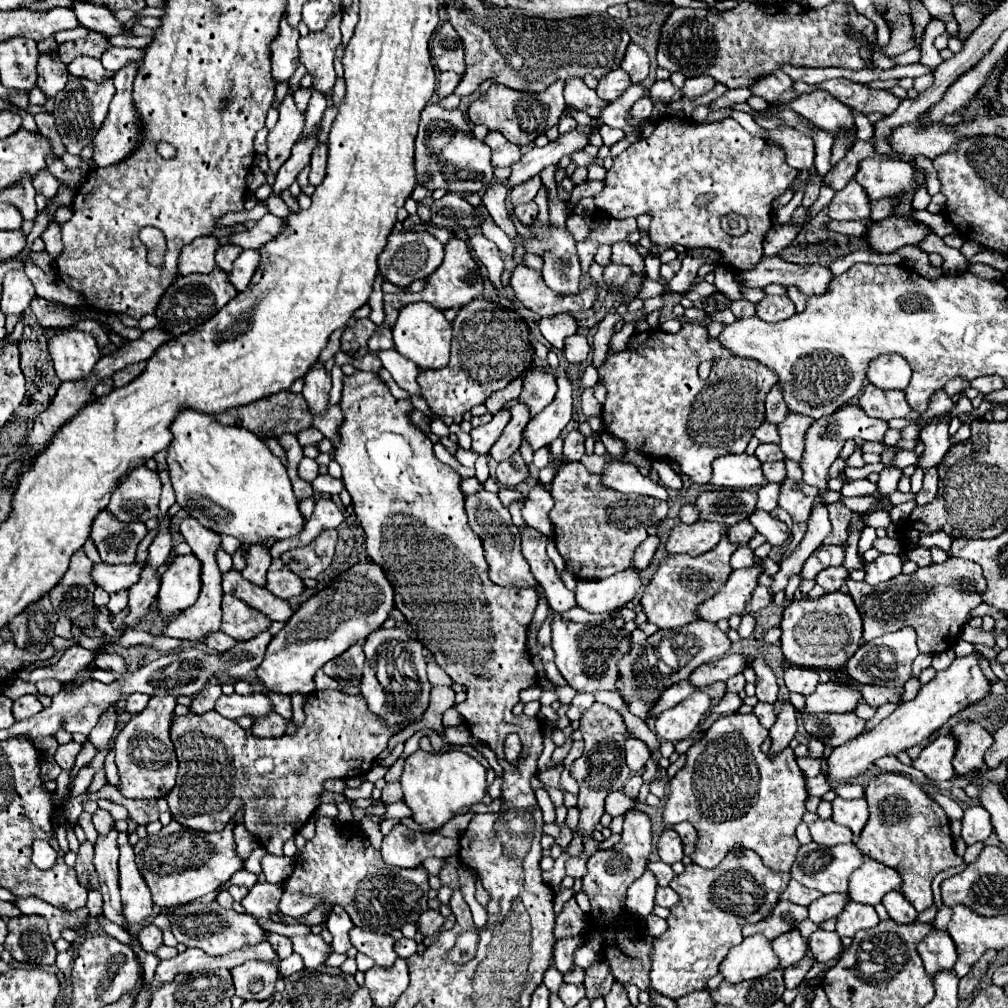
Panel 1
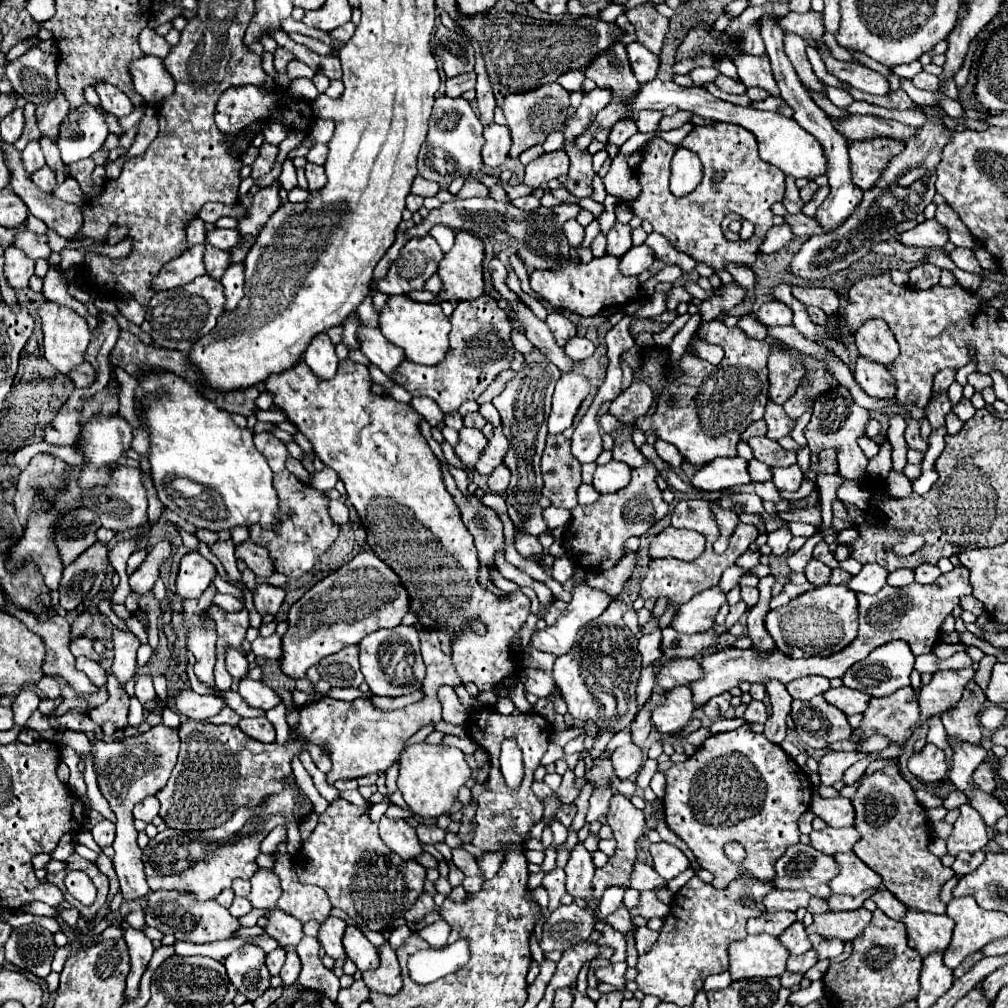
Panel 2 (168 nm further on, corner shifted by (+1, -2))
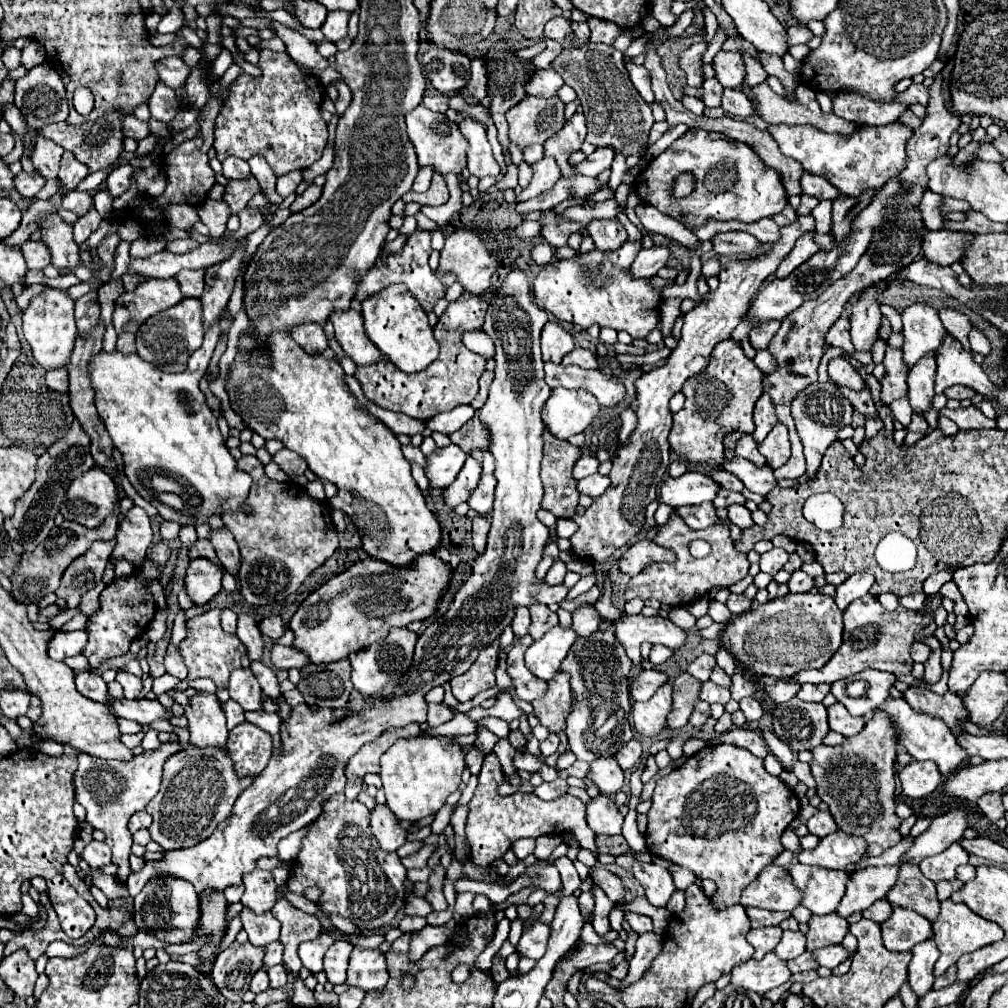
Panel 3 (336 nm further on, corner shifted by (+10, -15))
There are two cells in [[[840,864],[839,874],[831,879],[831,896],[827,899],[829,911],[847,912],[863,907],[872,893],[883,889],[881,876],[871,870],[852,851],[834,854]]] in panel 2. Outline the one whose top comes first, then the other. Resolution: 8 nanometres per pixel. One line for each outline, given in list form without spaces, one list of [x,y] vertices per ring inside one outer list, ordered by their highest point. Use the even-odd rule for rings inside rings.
[[[852,851],[834,854],[840,864],[839,874],[831,879],[832,894],[857,896],[862,893],[875,893],[883,889],[881,876],[871,870],[865,862]]]
[[[871,892],[862,893],[857,896],[849,896],[843,894],[831,894],[827,899],[827,906],[829,911],[834,912],[847,912],[850,910],[858,910],[863,907],[865,900],[868,900],[872,895]]]

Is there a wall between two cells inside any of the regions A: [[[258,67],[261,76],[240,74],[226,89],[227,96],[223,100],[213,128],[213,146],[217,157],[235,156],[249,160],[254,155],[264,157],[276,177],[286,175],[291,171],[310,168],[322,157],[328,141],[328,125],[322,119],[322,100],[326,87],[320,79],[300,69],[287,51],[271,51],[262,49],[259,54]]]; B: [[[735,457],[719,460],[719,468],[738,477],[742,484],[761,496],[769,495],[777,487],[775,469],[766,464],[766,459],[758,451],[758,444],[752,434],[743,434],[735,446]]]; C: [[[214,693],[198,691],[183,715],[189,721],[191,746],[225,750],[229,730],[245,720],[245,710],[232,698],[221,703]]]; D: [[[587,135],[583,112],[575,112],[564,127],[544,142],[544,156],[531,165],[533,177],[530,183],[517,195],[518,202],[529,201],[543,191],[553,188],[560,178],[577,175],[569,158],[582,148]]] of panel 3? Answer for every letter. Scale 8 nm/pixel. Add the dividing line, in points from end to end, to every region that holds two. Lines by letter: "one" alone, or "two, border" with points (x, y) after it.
A: one
B: two, border (736, 456), (739, 455), (747, 458), (758, 465), (765, 464)
C: two, border (221, 703), (220, 706), (225, 716), (228, 730)
D: two, border (545, 156), (552, 157), (556, 161), (562, 177)

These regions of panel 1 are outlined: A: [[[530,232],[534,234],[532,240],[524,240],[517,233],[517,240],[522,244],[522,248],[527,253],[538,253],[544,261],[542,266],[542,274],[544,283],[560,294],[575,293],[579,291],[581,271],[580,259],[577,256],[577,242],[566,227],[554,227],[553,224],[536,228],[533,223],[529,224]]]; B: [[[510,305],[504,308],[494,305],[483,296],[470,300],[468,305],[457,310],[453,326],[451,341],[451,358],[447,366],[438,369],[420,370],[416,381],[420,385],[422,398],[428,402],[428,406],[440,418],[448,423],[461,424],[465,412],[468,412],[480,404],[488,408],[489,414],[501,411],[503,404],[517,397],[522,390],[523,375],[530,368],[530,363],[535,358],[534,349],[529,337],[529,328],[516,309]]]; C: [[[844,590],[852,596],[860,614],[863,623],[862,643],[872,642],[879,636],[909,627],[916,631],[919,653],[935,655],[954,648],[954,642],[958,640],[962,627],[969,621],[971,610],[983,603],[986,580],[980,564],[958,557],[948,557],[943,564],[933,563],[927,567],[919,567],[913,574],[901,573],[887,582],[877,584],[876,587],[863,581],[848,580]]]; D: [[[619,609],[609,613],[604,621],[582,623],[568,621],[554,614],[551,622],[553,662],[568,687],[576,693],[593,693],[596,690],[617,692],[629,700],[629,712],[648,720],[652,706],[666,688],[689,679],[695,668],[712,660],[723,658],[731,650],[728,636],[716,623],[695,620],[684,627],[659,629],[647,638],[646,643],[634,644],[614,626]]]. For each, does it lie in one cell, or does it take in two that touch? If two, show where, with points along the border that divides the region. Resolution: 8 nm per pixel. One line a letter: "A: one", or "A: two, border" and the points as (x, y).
A: one
B: two, border (522, 377), (515, 377), (504, 387), (495, 390), (484, 403)
C: one
D: two, border (631, 643), (630, 650), (618, 662), (619, 677), (615, 684), (617, 690)

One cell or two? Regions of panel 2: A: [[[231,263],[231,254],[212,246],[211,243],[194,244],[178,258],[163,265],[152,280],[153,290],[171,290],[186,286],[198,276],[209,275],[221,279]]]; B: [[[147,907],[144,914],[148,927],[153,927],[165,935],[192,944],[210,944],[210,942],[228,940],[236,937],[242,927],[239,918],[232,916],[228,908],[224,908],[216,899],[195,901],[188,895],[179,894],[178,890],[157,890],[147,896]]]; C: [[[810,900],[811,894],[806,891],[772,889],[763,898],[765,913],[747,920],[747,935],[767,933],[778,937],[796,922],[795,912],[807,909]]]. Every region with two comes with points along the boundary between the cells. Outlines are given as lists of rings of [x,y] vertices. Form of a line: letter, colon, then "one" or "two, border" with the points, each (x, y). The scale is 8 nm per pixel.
A: two, border (206, 243), (202, 258), (206, 274)
B: one
C: two, border (766, 911), (786, 909), (794, 912)

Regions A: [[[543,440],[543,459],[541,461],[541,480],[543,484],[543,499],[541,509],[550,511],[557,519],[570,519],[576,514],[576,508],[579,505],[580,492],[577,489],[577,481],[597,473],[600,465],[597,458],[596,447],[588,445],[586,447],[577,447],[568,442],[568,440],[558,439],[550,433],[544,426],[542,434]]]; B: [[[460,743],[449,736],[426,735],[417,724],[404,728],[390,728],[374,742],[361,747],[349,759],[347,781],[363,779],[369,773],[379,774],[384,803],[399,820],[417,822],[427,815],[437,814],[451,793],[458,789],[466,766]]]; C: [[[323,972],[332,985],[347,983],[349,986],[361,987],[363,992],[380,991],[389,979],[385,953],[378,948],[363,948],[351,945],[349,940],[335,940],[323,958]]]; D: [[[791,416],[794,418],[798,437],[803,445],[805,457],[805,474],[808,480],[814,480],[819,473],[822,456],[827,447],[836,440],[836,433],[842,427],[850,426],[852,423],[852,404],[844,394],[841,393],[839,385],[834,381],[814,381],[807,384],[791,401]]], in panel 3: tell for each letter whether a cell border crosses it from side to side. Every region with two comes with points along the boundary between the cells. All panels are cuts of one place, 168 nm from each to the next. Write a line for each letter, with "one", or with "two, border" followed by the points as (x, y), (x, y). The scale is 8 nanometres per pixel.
A: two, border (596, 457), (586, 452), (573, 465), (572, 475), (577, 480)
B: two, border (418, 730), (413, 736), (398, 738), (379, 757), (379, 773)
C: two, border (353, 946), (349, 952), (346, 982)
D: one

